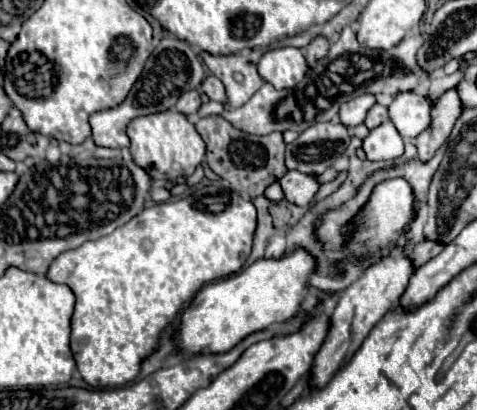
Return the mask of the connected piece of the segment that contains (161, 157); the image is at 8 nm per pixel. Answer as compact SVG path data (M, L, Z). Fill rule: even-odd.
M168 109L146 117L136 117L126 129L130 137L130 153L136 165L148 171L152 179L176 179L190 177L194 169L204 161L206 145L196 127L186 119L184 113Z

